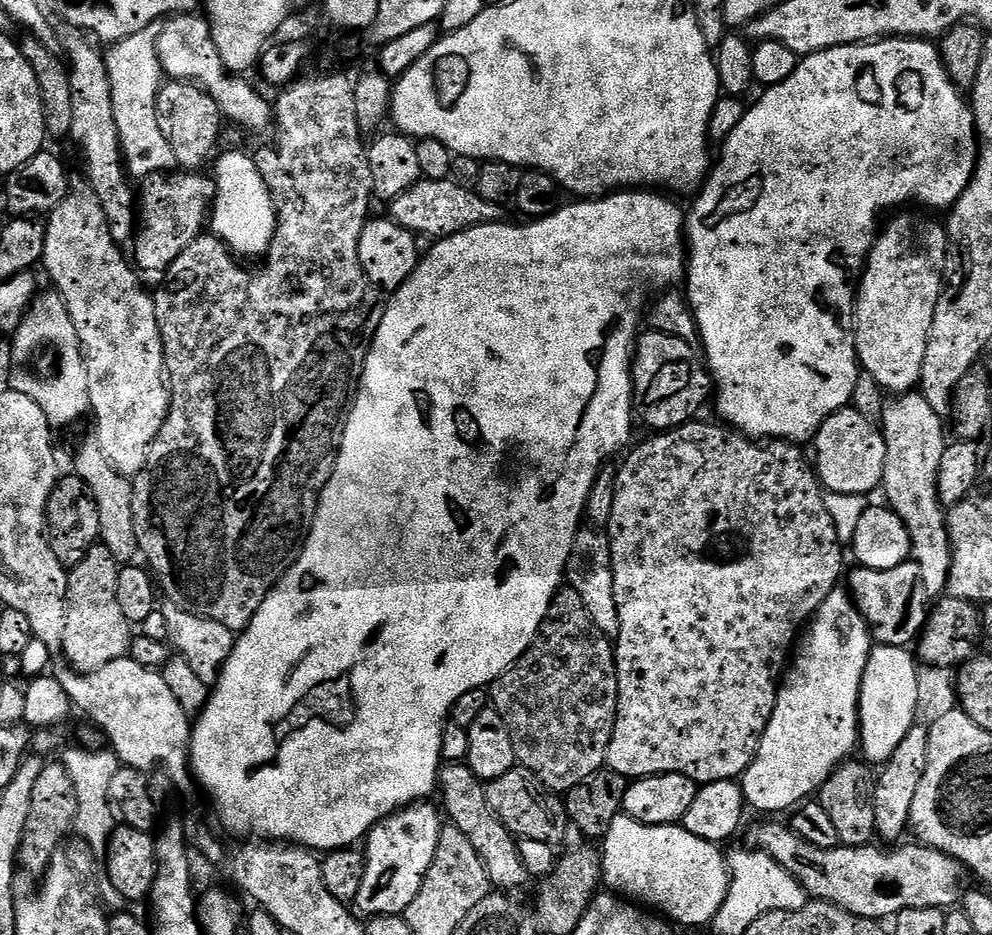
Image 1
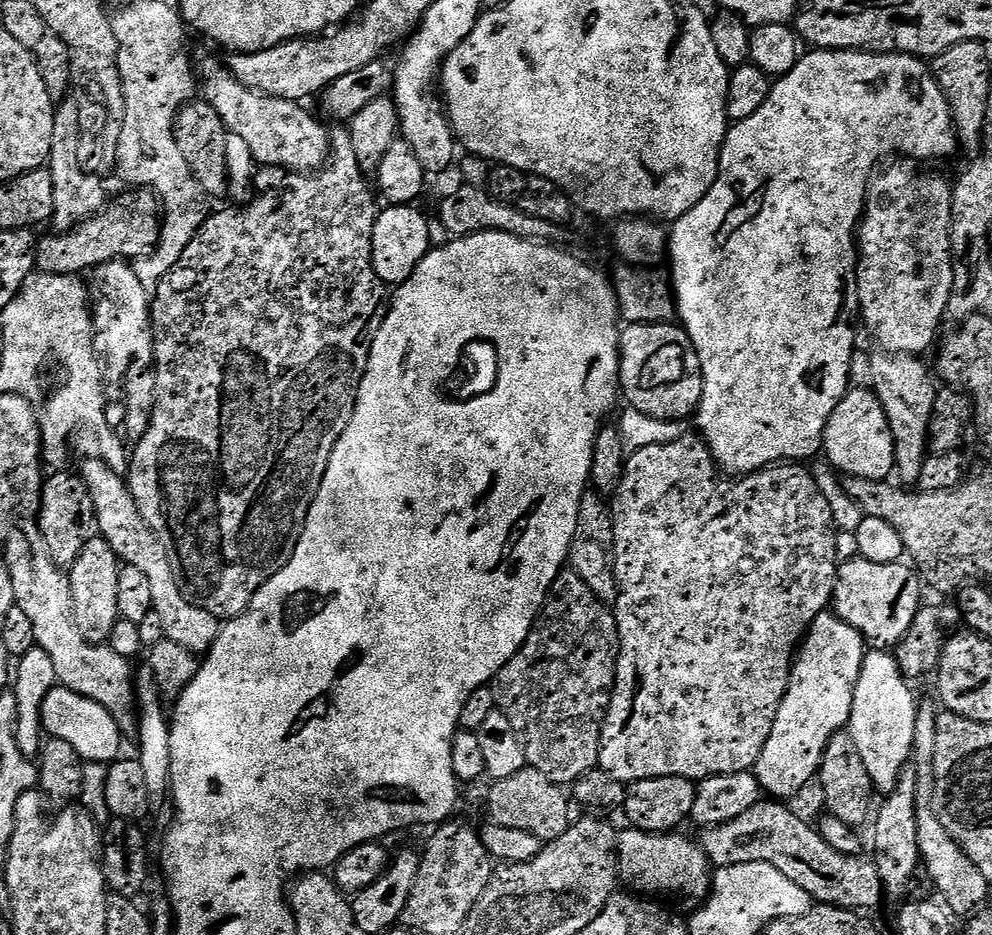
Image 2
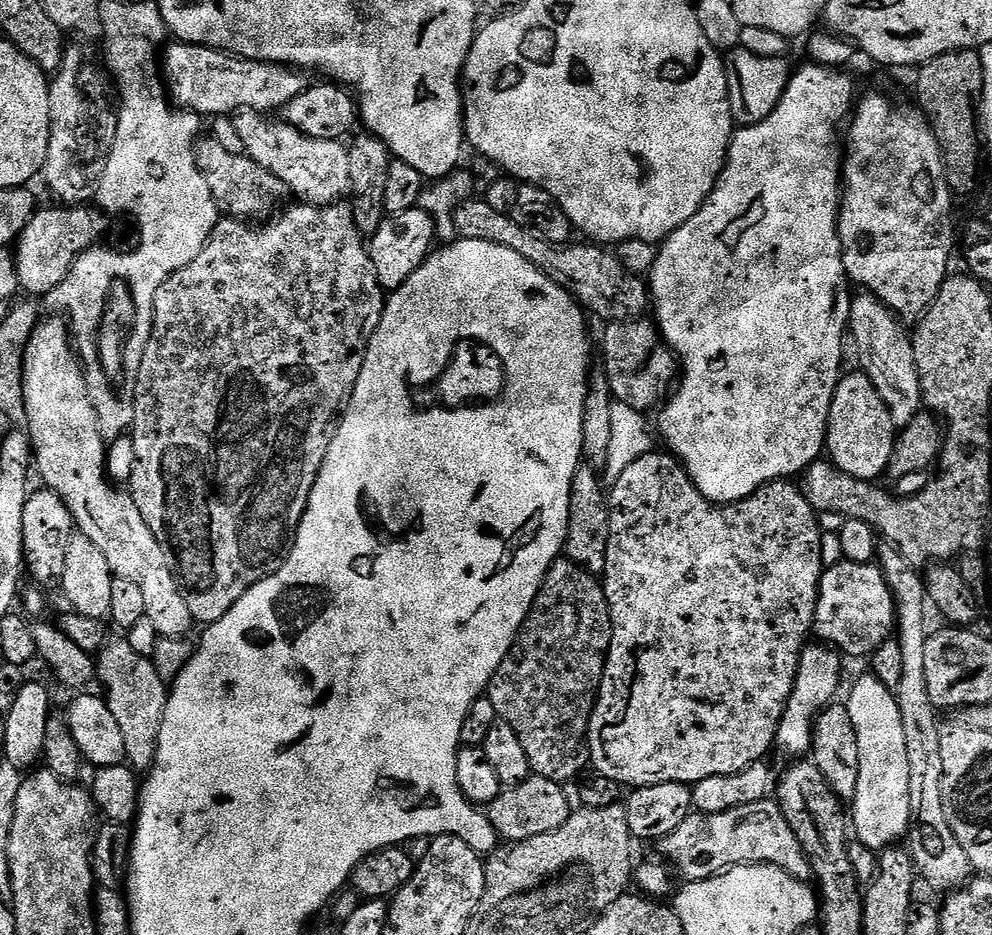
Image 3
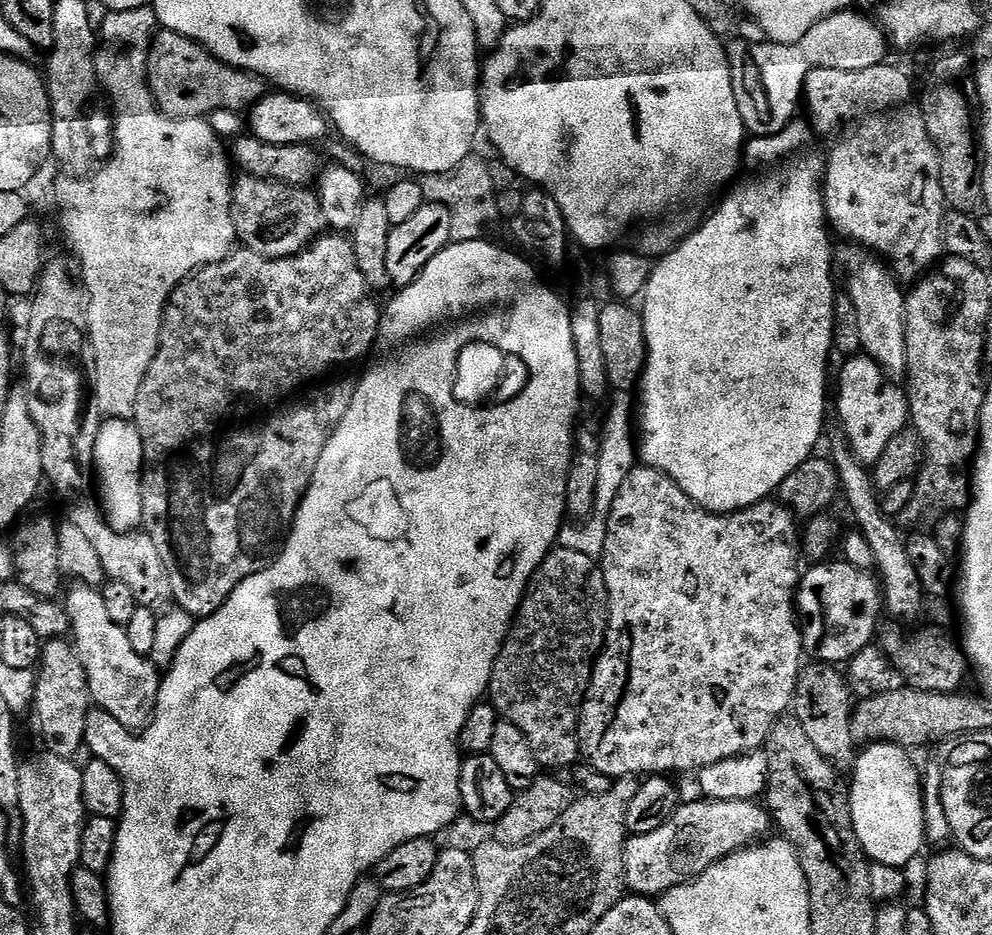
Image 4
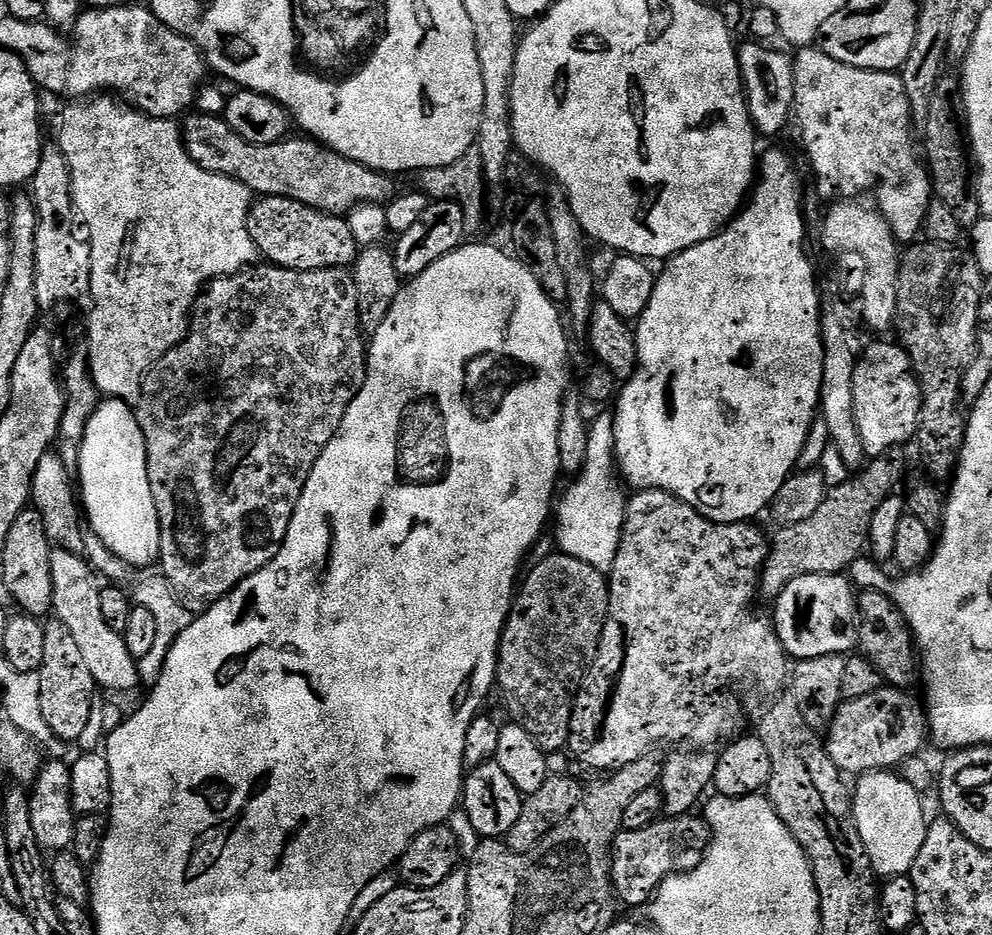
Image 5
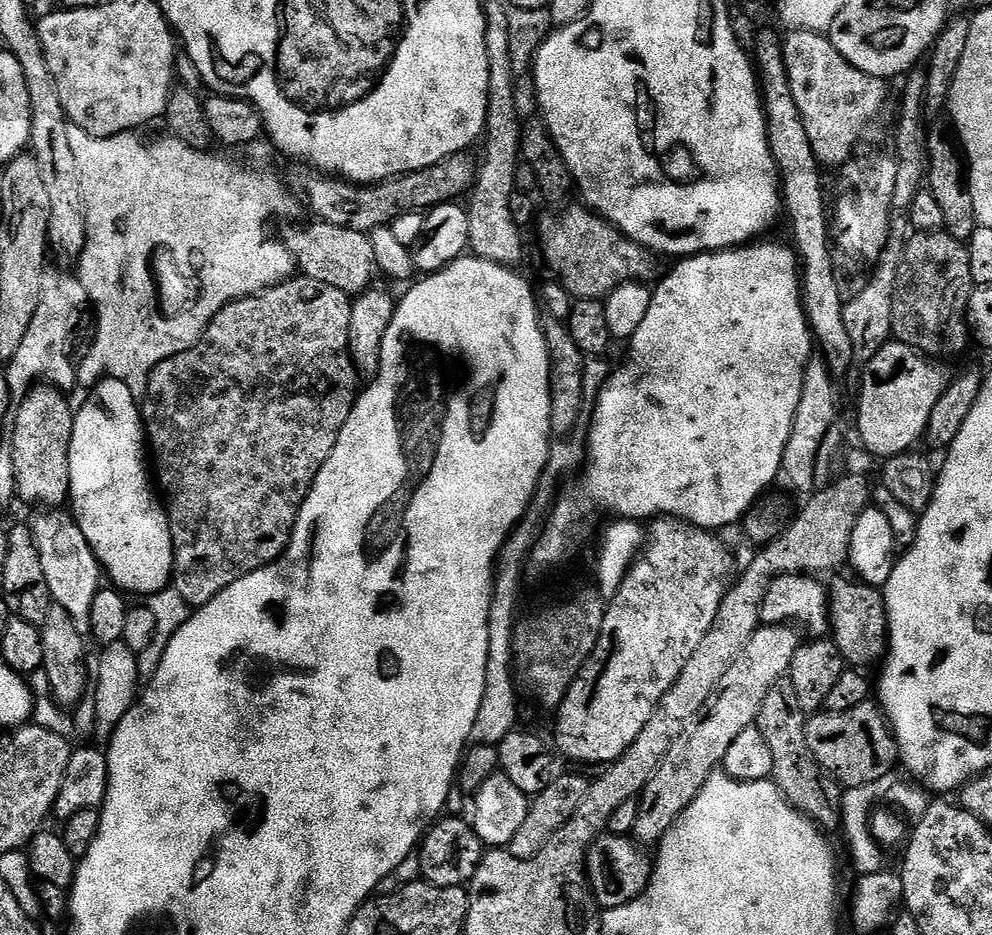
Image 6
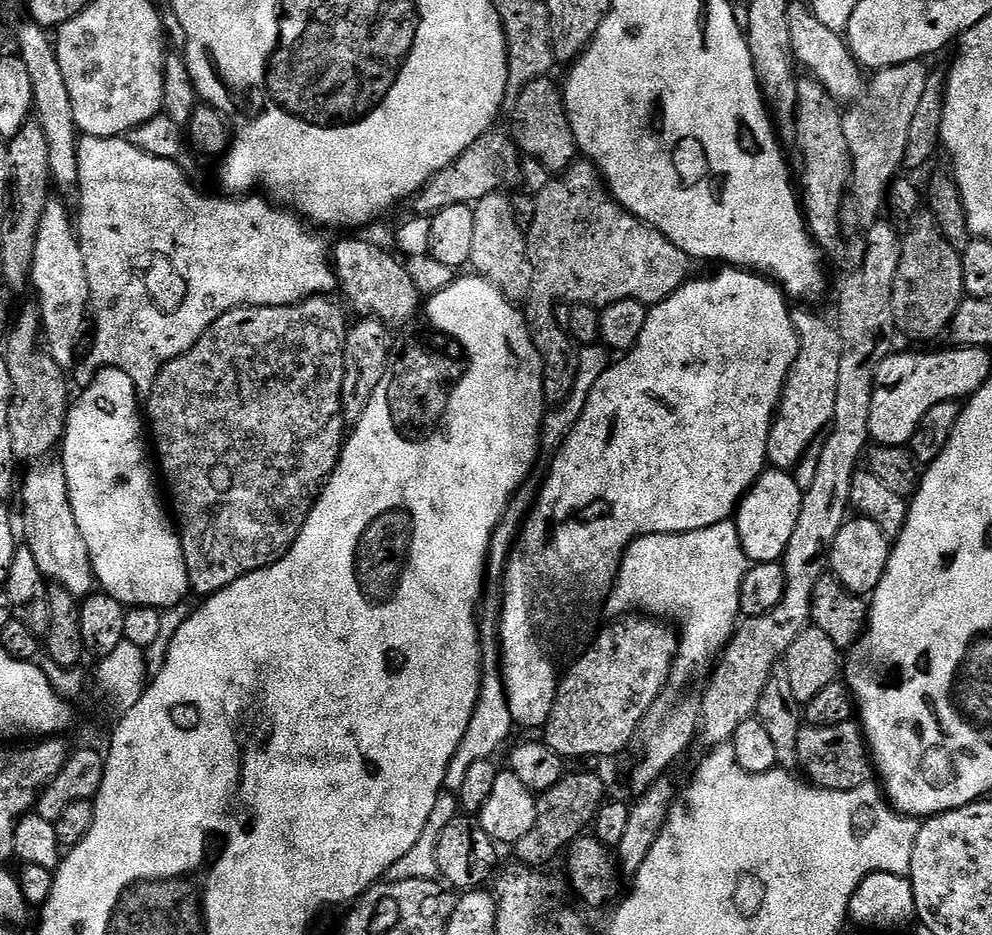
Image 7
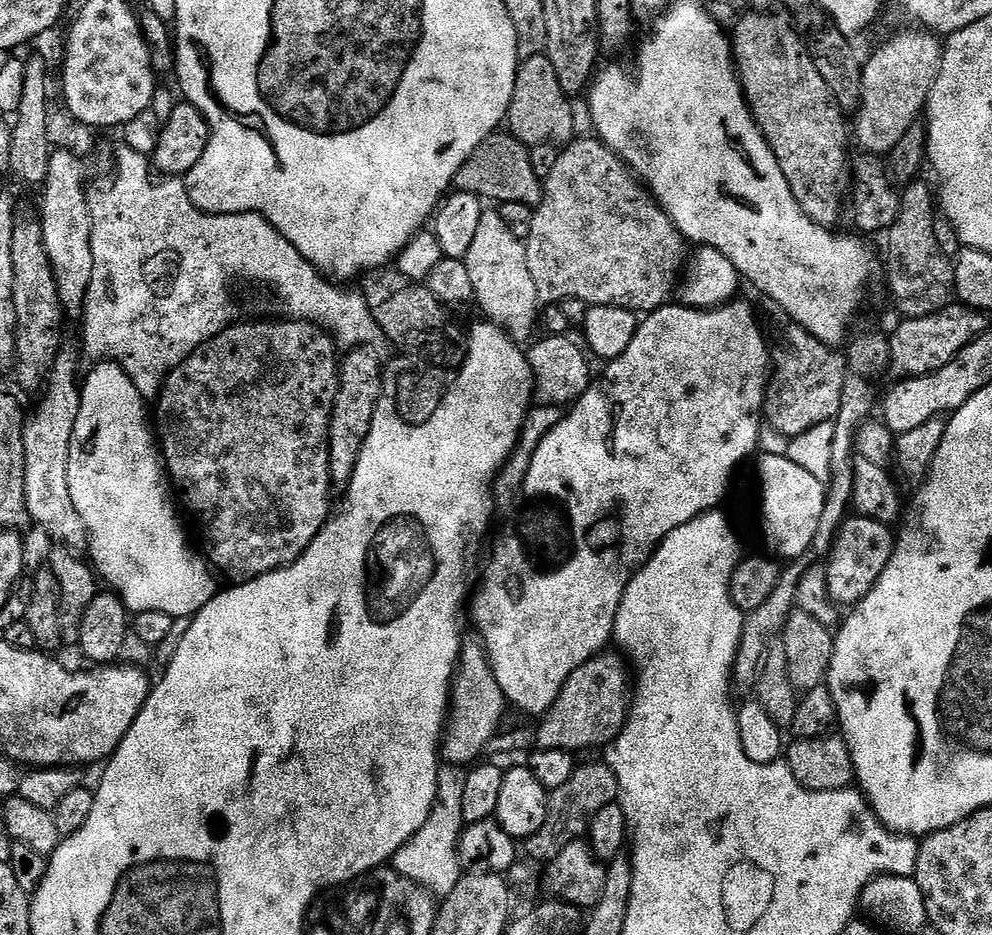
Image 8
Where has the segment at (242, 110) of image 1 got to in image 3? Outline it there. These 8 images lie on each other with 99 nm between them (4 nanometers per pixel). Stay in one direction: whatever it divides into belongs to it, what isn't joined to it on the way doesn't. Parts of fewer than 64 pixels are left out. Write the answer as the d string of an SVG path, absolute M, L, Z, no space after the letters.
M253 110L237 112L234 119L249 158L258 162L258 166L266 166L274 178L282 178L288 192L303 203L317 204L321 208L327 204L341 203L351 193L349 145L344 140L310 138L282 118Z

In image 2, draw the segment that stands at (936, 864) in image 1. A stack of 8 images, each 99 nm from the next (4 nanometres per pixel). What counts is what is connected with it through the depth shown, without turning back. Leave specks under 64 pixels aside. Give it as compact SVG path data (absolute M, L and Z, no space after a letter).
M772 798L761 799L759 804L750 806L746 814L734 818L725 824L713 824L705 827L704 832L698 837L698 843L704 849L709 865L713 869L726 866L738 866L746 862L766 862L772 864L774 870L782 870L794 886L802 886L806 894L810 894L816 904L832 904L835 908L849 910L864 910L860 908L872 908L879 900L882 900L882 885L876 877L876 866L871 859L864 860L860 856L847 856L838 854L834 846L826 846L826 842L820 837L819 831L812 828L796 812L787 808L787 803L777 802Z

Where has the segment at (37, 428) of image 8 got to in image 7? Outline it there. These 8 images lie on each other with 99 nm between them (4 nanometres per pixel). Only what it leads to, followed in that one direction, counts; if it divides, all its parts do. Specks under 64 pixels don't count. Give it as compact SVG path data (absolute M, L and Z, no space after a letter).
M48 458L29 468L32 469L25 476L23 473L18 496L20 492L20 500L24 503L24 536L28 539L25 541L32 555L31 563L36 564L35 571L45 580L64 588L72 596L91 596L94 591L92 563L86 550L86 538L82 538L82 530L78 530L78 522L74 522L63 463Z

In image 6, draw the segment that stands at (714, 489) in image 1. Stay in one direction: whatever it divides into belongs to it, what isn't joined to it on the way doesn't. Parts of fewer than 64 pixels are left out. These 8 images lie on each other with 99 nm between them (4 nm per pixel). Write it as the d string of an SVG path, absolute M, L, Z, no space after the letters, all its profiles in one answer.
M662 516L653 519L647 525L646 539L638 559L634 561L632 569L626 574L618 594L607 601L598 642L594 646L590 658L584 663L582 670L574 678L566 698L561 702L560 707L555 709L557 744L555 744L555 747L558 749L558 752L558 747L560 747L561 754L569 756L572 760L581 760L584 764L607 766L613 764L632 745L634 738L638 738L638 734L642 734L642 726L646 726L646 722L650 722L650 714L654 714L658 702L662 702L662 694L666 694L666 690L670 690L670 686L676 684L678 674L682 674L686 662L690 662L690 654L694 654L694 650L698 650L702 638L706 638L710 626L714 626L714 618L718 614L720 604L723 602L724 596L728 593L729 587L734 580L732 568L734 569L733 549L725 544L715 531L697 528L695 524L689 524L687 520L678 520L674 516Z

